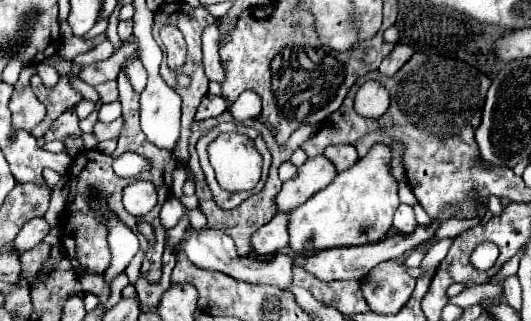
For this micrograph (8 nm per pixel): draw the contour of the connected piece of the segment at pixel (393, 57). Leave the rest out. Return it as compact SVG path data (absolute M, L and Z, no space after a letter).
M396 43L396 47L392 49L392 53L380 63L380 67L378 67L378 71L382 73L382 75L394 75L410 57L414 55L414 49L410 47L410 45L404 45L404 43Z

